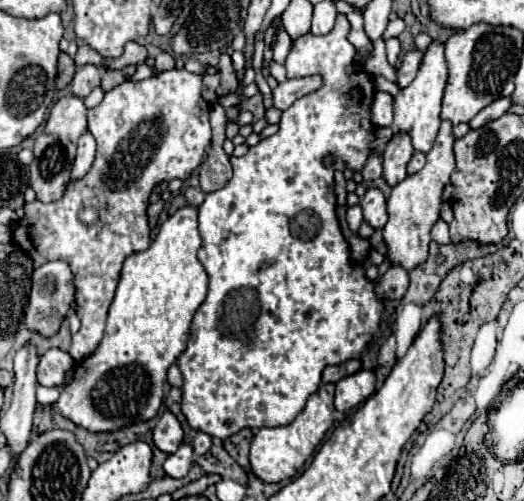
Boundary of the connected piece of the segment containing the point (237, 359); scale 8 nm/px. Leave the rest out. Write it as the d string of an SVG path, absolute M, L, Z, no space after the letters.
M338 16L336 26L330 34L326 36L312 36L306 34L298 40L294 40L292 50L286 58L286 72L288 78L300 78L300 76L312 76L312 74L320 74L324 78L324 86L310 94L304 96L300 100L296 100L286 112L282 112L282 120L280 120L280 130L274 136L264 138L260 144L252 146L246 156L236 158L230 156L232 168L234 168L234 176L230 178L230 182L216 192L206 194L206 200L202 202L202 206L198 208L198 228L200 228L200 236L202 236L202 248L198 252L198 260L202 262L204 270L208 272L210 278L210 286L208 286L208 296L206 300L200 304L200 308L194 314L192 326L190 326L190 342L186 346L186 350L178 356L178 368L184 376L184 386L182 386L182 412L188 420L188 424L194 430L206 432L212 438L218 440L226 440L232 434L240 432L242 428L262 428L262 426L286 426L290 424L304 408L306 400L310 394L314 394L320 386L320 376L322 370L330 364L342 364L348 360L356 360L362 358L368 350L368 342L372 340L372 336L378 332L380 328L380 318L384 312L384 300L376 294L376 280L368 280L366 278L366 268L360 264L354 264L350 260L350 246L346 244L346 238L340 232L340 222L336 216L336 194L334 194L334 184L326 184L326 172L334 174L334 168L328 168L322 164L322 158L330 152L346 152L352 142L348 142L350 138L366 138L366 158L372 150L382 152L386 142L392 138L392 128L378 128L378 132L374 130L374 126L370 124L370 104L372 104L372 94L374 94L374 78L366 72L354 72L354 54L356 48L346 40L346 34L350 30L350 24L346 20L346 16Z

